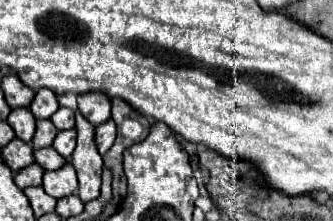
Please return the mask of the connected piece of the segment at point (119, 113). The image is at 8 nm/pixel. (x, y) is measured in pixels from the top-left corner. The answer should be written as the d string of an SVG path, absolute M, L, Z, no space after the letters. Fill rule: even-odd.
M113 98L111 100L113 102L113 110L111 110L111 118L113 118L113 122L117 124L117 128L121 128L121 122L125 120L125 118L135 118L135 120L139 120L141 124L143 124L143 128L145 128L145 134L147 134L147 130L149 130L149 122L147 122L147 118L143 118L143 116L139 116L125 100L121 100L121 98Z

